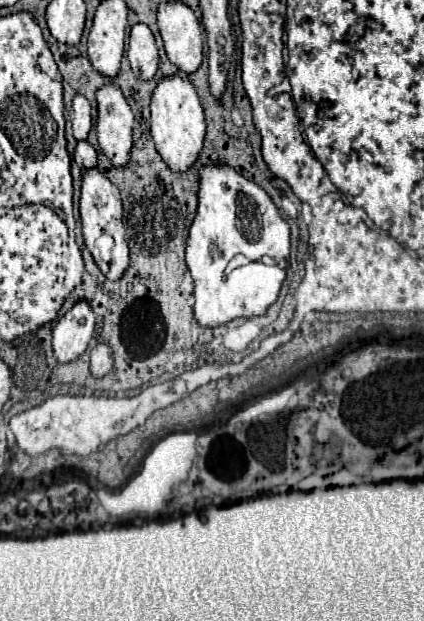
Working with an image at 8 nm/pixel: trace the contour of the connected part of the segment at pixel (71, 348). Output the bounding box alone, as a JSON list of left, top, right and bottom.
[53,301,95,363]

